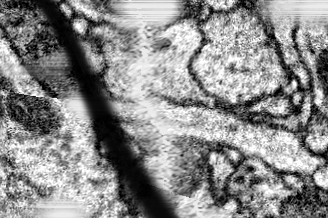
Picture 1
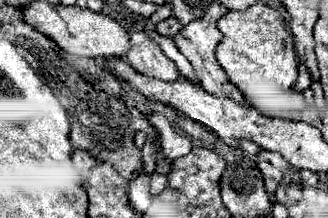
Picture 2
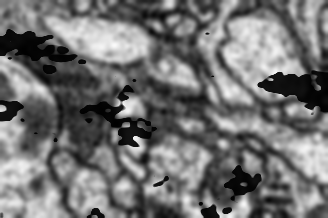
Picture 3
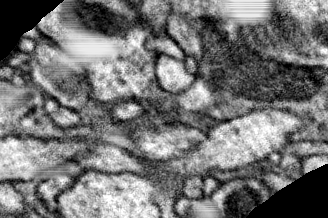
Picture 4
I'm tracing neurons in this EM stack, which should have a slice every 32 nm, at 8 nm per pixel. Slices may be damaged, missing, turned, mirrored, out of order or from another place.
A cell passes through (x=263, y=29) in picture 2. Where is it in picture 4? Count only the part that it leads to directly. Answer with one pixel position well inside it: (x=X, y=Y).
(x=116, y=213)

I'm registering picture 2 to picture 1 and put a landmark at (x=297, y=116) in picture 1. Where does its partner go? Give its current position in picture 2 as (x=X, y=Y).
(x=313, y=113)

